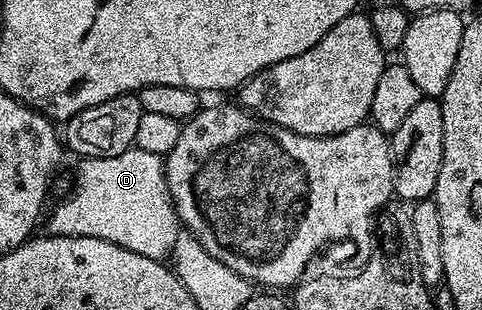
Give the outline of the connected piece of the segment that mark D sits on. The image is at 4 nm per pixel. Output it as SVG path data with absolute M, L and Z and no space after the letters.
M134 145L119 153L119 157L81 159L78 164L73 192L49 215L48 234L59 237L99 237L99 241L111 241L123 249L131 249L131 253L162 261L168 260L183 228L173 207L173 198L169 195L162 156L147 153Z

